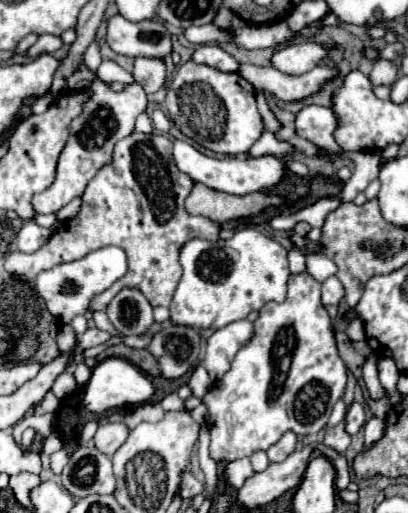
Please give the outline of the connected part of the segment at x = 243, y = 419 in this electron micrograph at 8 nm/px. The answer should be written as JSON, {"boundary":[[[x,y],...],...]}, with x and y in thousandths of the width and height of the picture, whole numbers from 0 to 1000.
{"boundary":[[[757,532],[713,536],[708,567],[694,591],[654,591],[625,626],[625,657],[596,676],[566,719],[537,739],[498,774],[512,793],[517,891],[532,899],[576,899],[610,891],[630,875],[654,875],[684,860],[699,840],[723,840],[733,852],[777,844],[801,828],[811,797],[841,774],[850,747],[850,715],[826,688],[821,653],[811,645],[811,618],[787,591],[787,552]]]}

